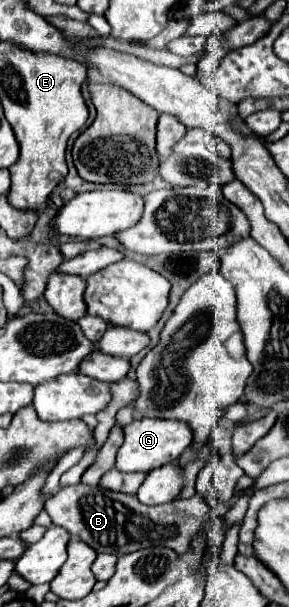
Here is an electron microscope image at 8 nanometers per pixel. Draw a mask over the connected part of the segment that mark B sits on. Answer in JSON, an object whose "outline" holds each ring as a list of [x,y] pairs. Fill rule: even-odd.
{"outline":[[[84,484],[62,488],[46,500],[44,510],[50,514],[54,526],[68,530],[72,536],[78,536],[96,552],[118,556],[148,546],[168,546],[182,556],[190,548],[190,538],[210,518],[210,508],[200,494],[194,494],[188,500],[172,500],[160,506],[144,506],[136,496],[104,490],[100,486],[90,488]]]}

